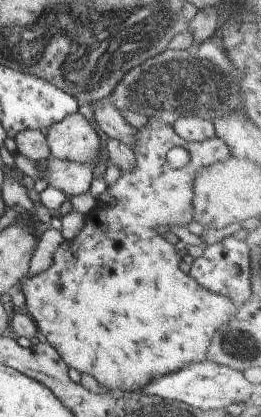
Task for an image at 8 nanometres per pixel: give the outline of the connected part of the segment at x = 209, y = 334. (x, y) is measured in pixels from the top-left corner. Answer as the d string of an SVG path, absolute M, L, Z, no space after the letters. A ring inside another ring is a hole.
M146 117L149 121L148 127L142 130L135 130L135 144L130 147L132 150L132 158L134 162L130 165L130 170L121 172L118 180L107 188L108 196L115 200L114 204L103 203L100 206L94 206L84 218L84 226L77 236L69 241L63 240L53 252L53 261L50 266L44 268L36 276L26 278L23 282L22 293L24 296L24 312L28 313L37 331L44 336L44 340L48 343L58 354L59 358L64 361L67 367L74 368L80 374L89 374L98 382L103 390L110 391L130 391L132 393L138 392L147 385L152 379L176 372L190 363L205 360L205 352L207 346L211 343L216 329L227 322L237 312L238 305L232 303L230 300L220 294L212 294L210 291L204 290L188 273L184 273L178 269L177 264L181 258L177 256L173 244L169 244L168 240L162 238L164 232L171 225L186 226L192 220L192 185L194 175L199 168L206 165L226 160L231 156L228 145L218 137L206 139L201 143L189 143L183 138L180 138L166 123L162 123L153 117ZM170 148L184 148L189 154L189 161L181 168L174 169L166 162L166 152Z

